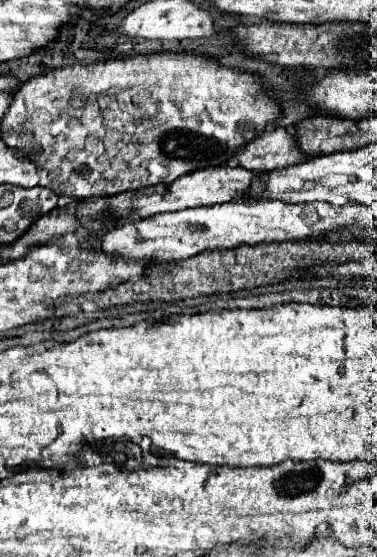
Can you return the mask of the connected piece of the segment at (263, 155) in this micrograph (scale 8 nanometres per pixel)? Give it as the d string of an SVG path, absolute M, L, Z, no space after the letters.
M277 127L275 131L265 131L261 137L247 143L235 159L237 165L251 171L275 171L301 163L301 159L307 157L309 155L297 151L297 139L293 139L285 127Z

